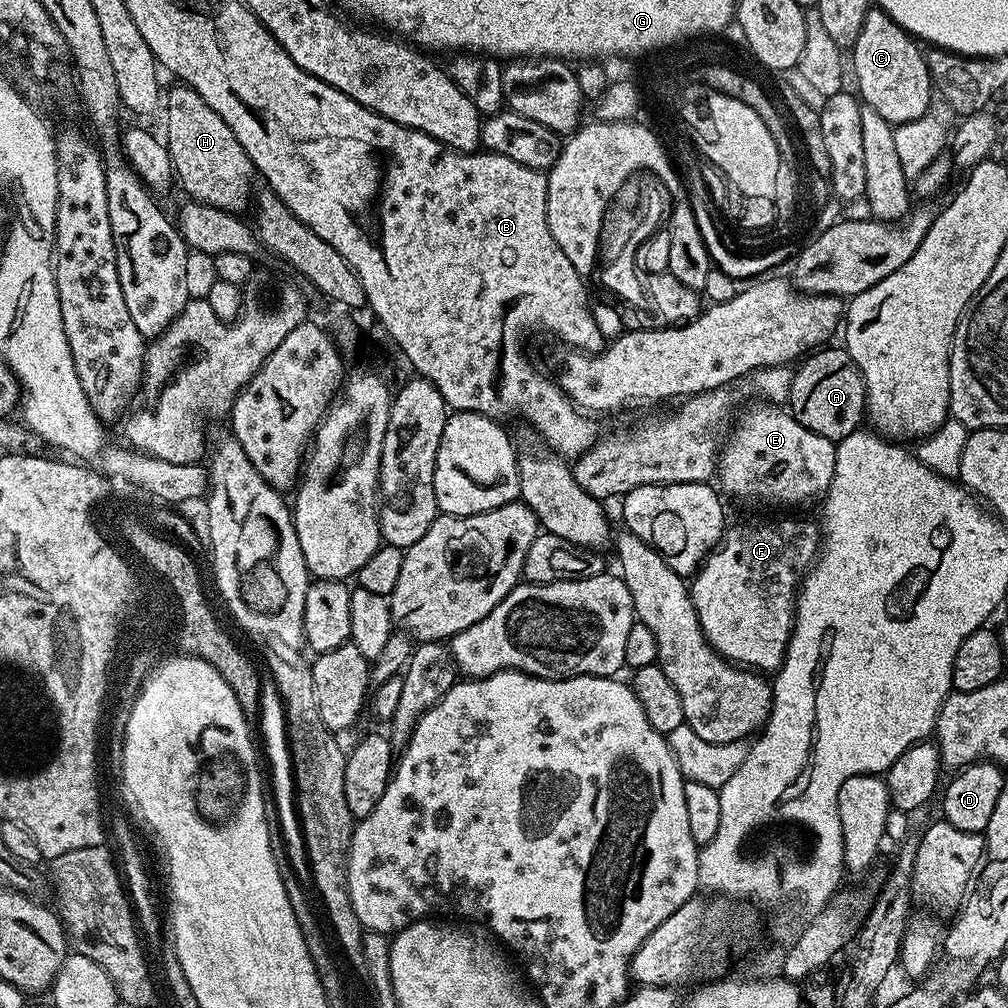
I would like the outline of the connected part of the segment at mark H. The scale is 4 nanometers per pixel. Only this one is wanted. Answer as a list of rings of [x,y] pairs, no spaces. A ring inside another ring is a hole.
[[[179,82],[173,85],[166,92],[166,143],[172,156],[175,179],[188,191],[187,195],[191,199],[221,208],[223,212],[243,213],[247,204],[249,207],[254,192],[254,169],[246,150],[238,146],[238,138],[234,138],[230,126],[226,126],[226,122],[222,122],[222,118],[218,118],[218,114],[214,114],[214,110],[210,110],[202,98],[198,98],[194,89]]]

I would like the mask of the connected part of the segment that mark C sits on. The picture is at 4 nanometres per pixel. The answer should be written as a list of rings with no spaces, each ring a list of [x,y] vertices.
[[[873,6],[869,8],[866,22],[862,22],[862,31],[850,49],[850,72],[856,75],[855,91],[859,99],[878,110],[878,114],[893,126],[921,118],[934,95],[932,75],[925,53],[920,53],[919,46],[890,14]]]

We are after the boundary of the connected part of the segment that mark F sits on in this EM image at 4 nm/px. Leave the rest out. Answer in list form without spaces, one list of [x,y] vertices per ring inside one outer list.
[[[780,520],[777,524],[736,524],[727,529],[720,538],[719,547],[709,552],[703,564],[696,569],[690,580],[690,591],[694,610],[698,614],[700,628],[704,632],[704,637],[710,642],[710,646],[717,654],[723,656],[725,660],[739,664],[741,668],[751,668],[761,674],[775,673],[780,663],[784,661],[784,655],[788,649],[788,643],[792,637],[792,627],[796,621],[796,594],[800,587],[800,582],[804,578],[805,572],[816,562],[816,557],[822,543],[822,528],[819,523],[812,520]]]

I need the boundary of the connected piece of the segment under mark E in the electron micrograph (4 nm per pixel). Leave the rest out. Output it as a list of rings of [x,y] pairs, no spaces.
[[[772,402],[756,403],[760,404],[754,405],[723,441],[718,457],[719,487],[740,500],[781,504],[784,508],[819,501],[834,478],[835,443],[806,430],[783,407]]]

